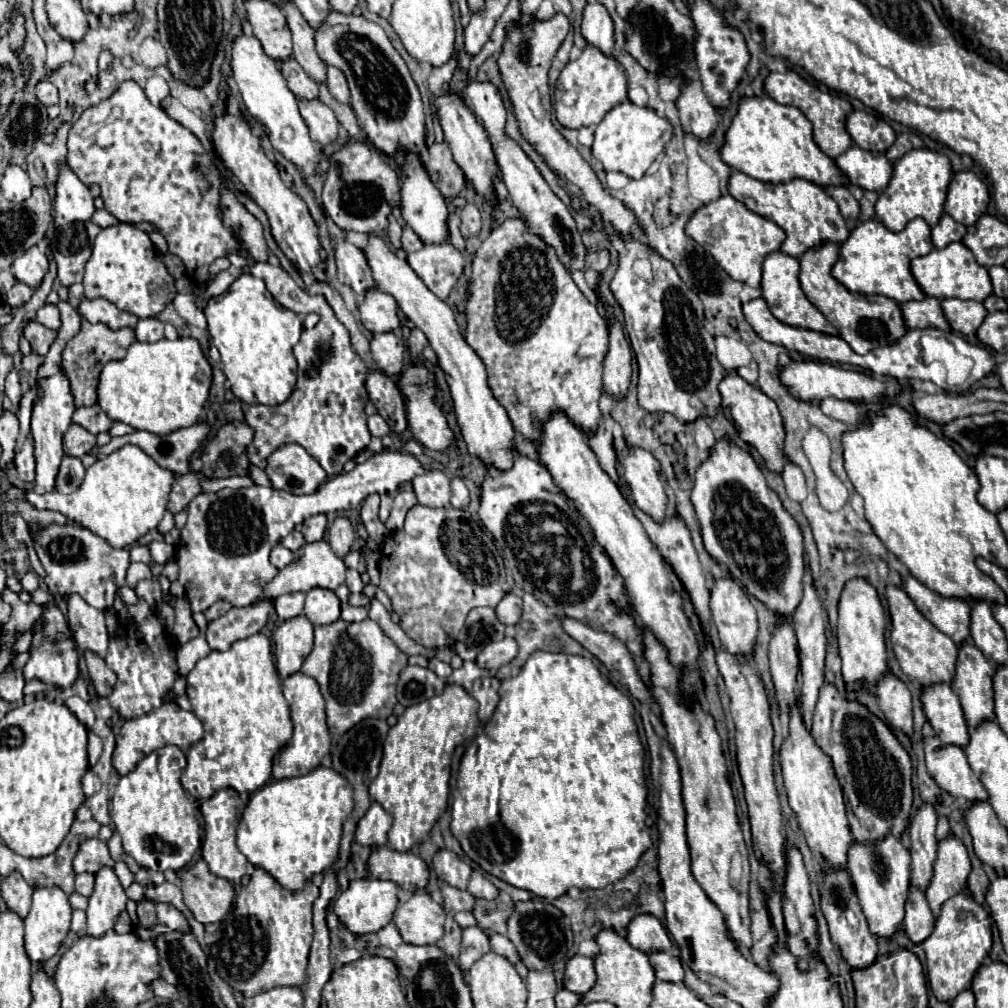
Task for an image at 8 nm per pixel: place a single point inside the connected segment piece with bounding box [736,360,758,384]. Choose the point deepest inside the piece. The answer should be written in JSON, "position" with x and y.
{"position":[749,373]}

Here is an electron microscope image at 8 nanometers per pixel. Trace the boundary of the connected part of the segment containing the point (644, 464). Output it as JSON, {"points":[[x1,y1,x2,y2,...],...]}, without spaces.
{"points":[[632,448,626,458,620,458,620,476,630,486,634,504,660,522,668,504,666,480,660,470,660,462,650,452]]}

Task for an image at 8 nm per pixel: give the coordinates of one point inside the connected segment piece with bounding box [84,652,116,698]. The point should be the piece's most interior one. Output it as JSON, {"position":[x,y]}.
{"position":[104,679]}

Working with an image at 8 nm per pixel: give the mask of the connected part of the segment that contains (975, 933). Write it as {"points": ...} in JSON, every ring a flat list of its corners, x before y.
{"points":[[956,894,942,904,942,912,936,920,934,932,922,942,926,952,930,988,940,1002,950,1002,960,992,970,988,976,970,984,964,986,956,992,950,992,923,993,920,985,907,976,904,966,894]]}

